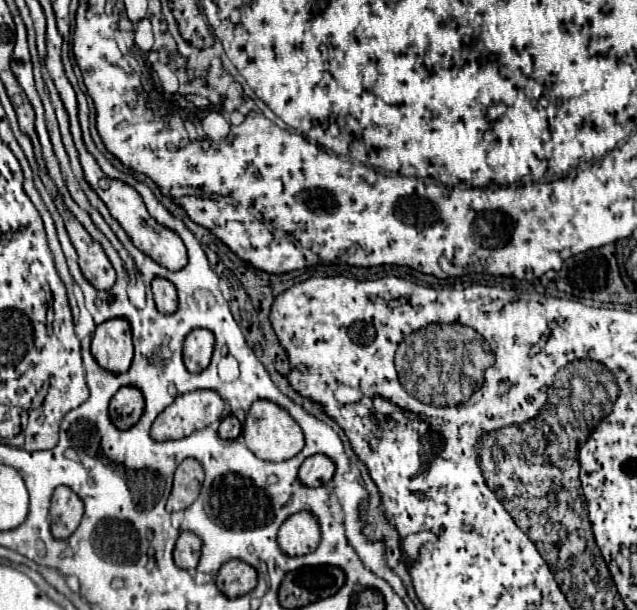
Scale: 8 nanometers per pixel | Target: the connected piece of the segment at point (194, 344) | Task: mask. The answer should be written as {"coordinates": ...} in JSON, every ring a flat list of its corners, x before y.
{"coordinates":[[197,328,187,334,183,344,183,362,191,374,199,374,203,368,209,366,213,344,215,344,215,338,209,330]]}

